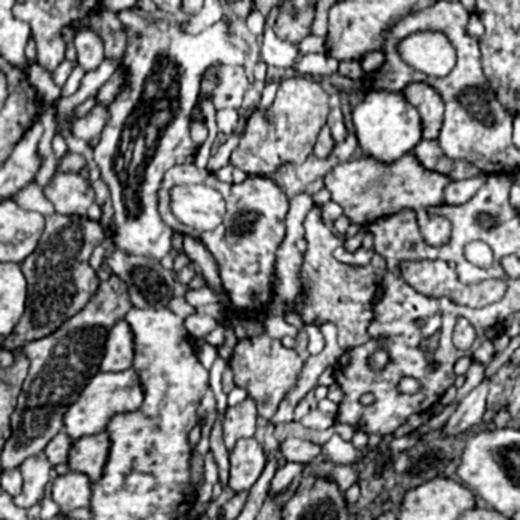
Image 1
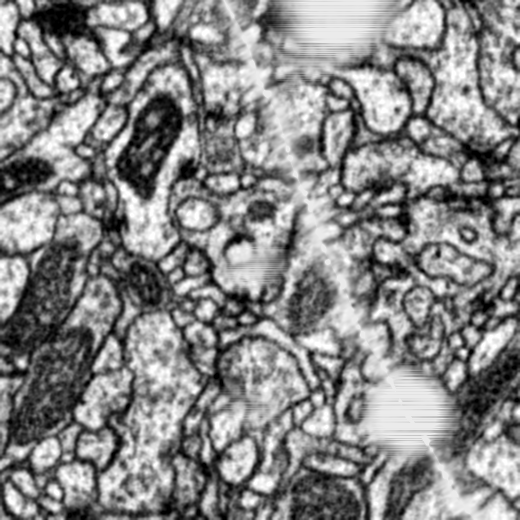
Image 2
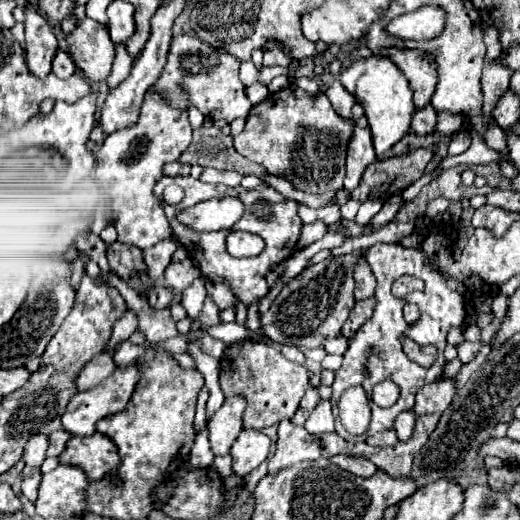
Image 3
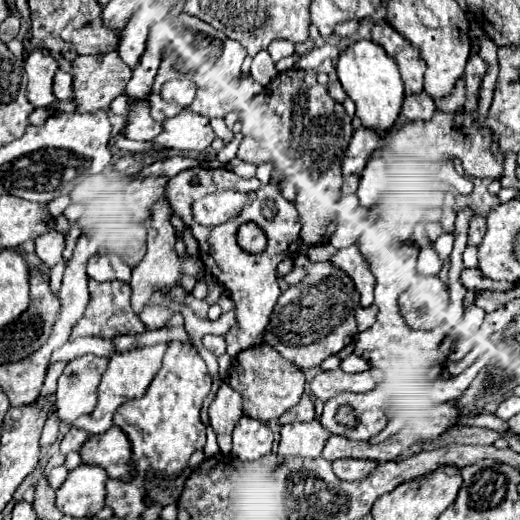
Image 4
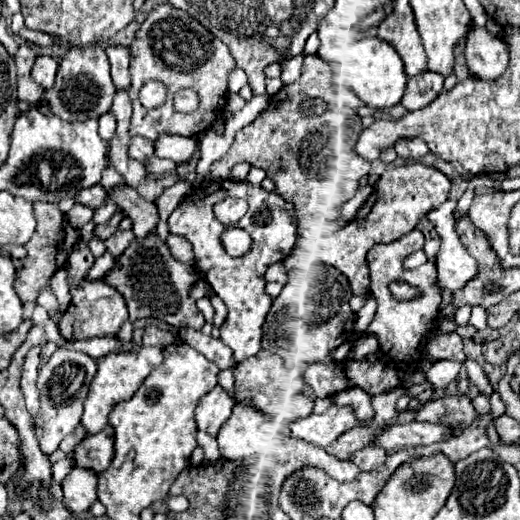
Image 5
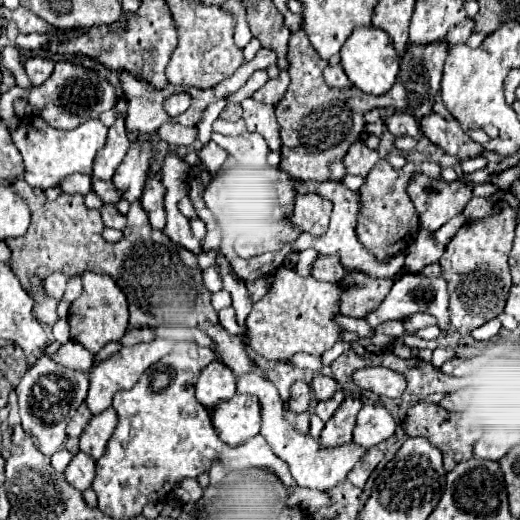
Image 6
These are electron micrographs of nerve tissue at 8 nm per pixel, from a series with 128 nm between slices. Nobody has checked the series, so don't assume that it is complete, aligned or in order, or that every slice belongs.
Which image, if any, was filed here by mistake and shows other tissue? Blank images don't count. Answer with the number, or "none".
none

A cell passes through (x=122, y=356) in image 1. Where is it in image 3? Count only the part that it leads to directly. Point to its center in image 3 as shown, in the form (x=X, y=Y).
(x=101, y=367)

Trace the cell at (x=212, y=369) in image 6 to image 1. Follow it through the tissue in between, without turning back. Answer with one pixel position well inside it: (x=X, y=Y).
(x=241, y=421)

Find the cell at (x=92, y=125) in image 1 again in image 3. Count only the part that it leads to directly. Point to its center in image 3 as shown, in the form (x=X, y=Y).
(x=122, y=108)

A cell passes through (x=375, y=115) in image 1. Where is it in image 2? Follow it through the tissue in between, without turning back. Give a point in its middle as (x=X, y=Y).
(x=386, y=106)

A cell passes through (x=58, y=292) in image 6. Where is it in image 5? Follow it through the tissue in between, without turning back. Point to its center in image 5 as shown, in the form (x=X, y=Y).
(x=30, y=368)

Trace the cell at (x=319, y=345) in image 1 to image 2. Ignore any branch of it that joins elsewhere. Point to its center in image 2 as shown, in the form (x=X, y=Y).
(x=333, y=366)

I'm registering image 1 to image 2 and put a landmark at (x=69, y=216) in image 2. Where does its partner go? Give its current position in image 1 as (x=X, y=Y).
(x=56, y=224)

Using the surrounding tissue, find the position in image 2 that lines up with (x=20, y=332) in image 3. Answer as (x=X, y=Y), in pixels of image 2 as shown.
(x=20, y=328)

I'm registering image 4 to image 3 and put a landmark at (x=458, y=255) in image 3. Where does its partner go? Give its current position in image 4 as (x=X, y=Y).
(x=467, y=258)

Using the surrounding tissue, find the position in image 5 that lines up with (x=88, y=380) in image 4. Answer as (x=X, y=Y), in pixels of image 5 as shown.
(x=81, y=383)

